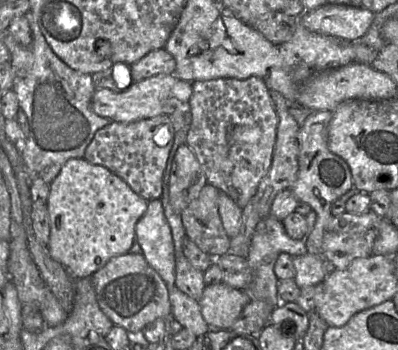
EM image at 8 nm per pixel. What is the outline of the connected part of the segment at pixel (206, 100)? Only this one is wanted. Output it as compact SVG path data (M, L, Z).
M257 76L244 79L220 77L191 83L192 95L189 100L191 124L186 144L197 157L207 182L224 192L243 209L256 194L261 179L272 163L278 116L271 91Z

